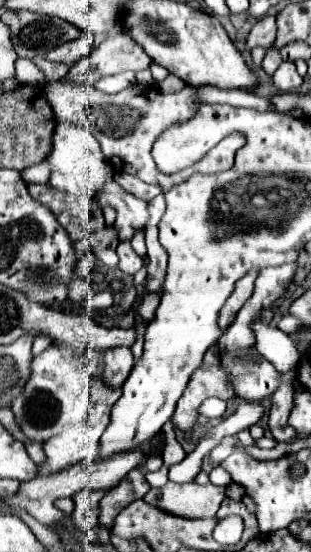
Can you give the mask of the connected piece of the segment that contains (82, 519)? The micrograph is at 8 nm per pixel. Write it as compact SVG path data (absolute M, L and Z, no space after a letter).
M80 491L74 495L76 509L72 513L72 521L80 531L92 531L98 527L98 503L108 491Z

